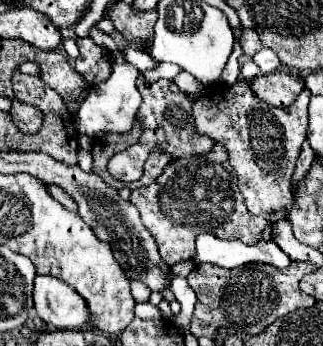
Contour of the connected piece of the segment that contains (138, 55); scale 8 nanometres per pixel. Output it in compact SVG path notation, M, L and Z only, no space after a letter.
M125 48L125 50L123 50L123 56L125 56L125 60L129 60L131 66L139 68L141 72L143 72L143 70L151 70L151 68L157 66L157 62L155 62L147 52L137 50L137 48Z

